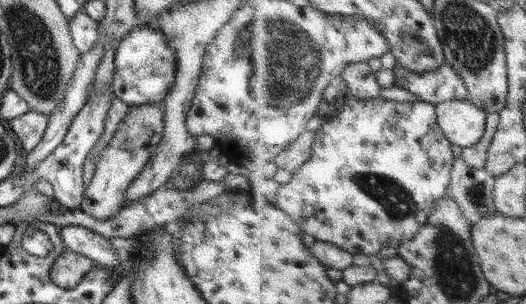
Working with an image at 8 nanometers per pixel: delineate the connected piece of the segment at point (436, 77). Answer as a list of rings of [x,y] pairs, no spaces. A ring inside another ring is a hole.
[[[447,63],[438,70],[422,74],[400,70],[395,74],[395,85],[416,95],[420,101],[434,105],[448,101],[467,101],[470,98],[464,79]]]

